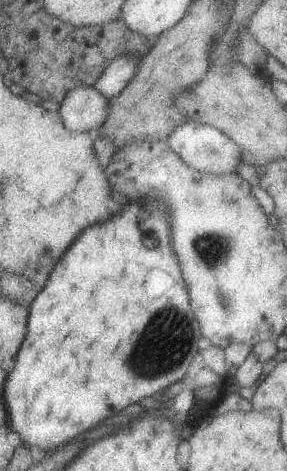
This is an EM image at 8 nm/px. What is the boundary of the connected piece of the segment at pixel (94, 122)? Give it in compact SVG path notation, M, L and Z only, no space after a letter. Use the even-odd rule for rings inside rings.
M96 86L74 89L60 111L70 130L91 133L107 122L110 109L111 100Z

